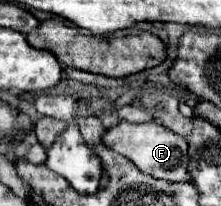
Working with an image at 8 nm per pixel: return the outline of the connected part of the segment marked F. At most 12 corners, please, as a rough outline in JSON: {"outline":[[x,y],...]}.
{"outline":[[119,121],[103,143],[137,169],[189,181],[187,141],[155,121]]}

